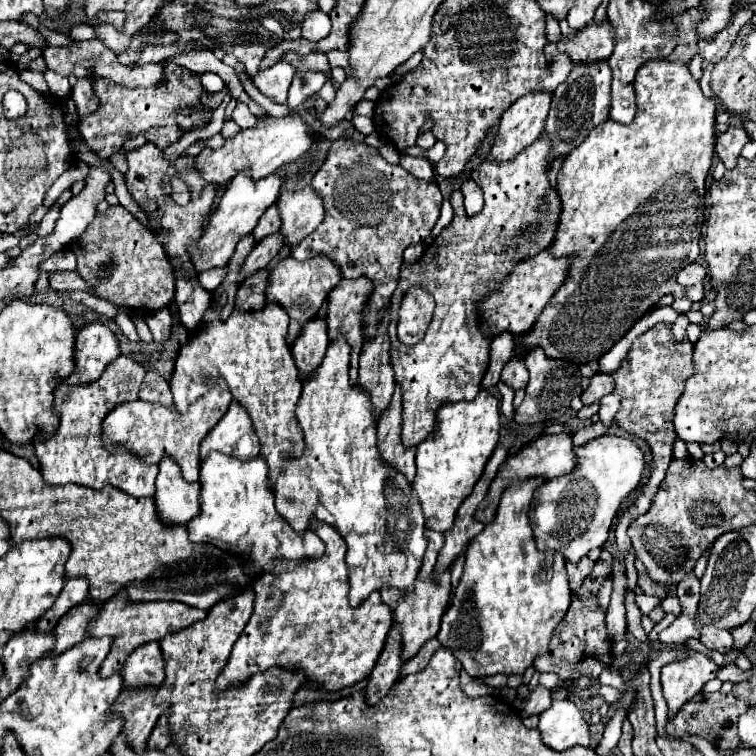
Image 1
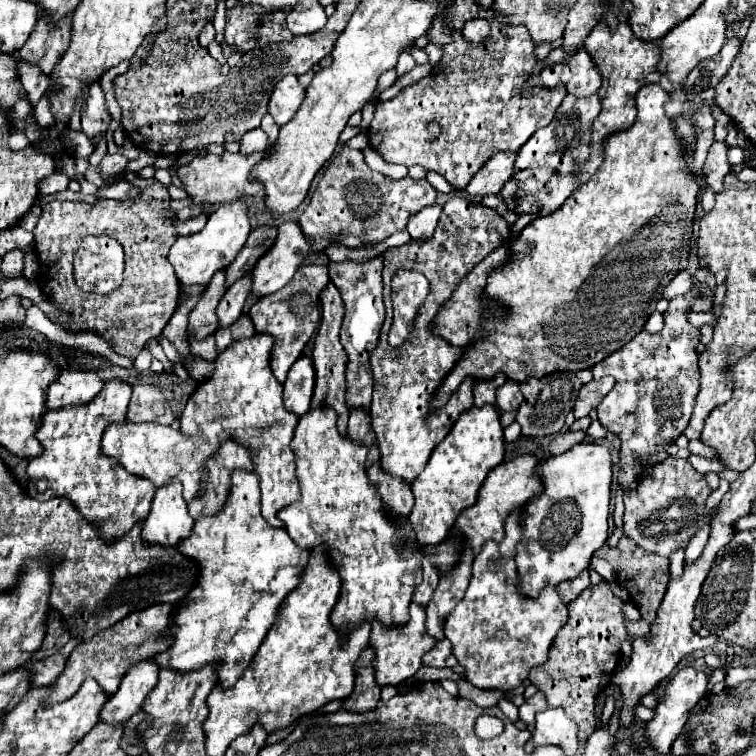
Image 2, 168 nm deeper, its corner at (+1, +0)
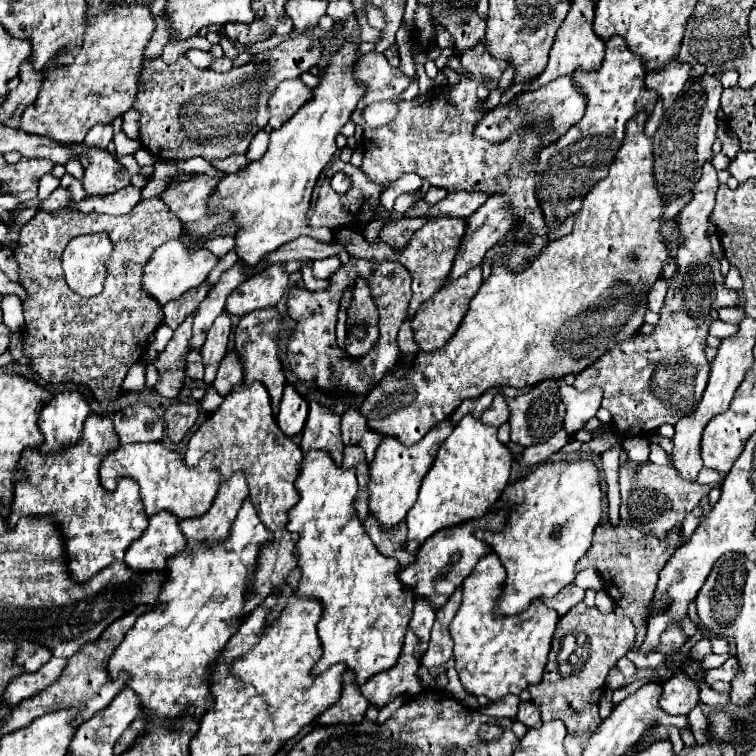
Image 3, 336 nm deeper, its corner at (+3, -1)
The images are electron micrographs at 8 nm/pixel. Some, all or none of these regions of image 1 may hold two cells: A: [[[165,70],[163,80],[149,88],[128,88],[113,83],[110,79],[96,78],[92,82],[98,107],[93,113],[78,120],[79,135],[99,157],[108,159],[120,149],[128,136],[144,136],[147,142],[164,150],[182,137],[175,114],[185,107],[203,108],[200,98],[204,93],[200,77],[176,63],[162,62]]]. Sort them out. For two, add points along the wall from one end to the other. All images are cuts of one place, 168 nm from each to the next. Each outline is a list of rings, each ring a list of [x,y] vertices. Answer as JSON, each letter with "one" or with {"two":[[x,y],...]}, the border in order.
{"A":"one"}

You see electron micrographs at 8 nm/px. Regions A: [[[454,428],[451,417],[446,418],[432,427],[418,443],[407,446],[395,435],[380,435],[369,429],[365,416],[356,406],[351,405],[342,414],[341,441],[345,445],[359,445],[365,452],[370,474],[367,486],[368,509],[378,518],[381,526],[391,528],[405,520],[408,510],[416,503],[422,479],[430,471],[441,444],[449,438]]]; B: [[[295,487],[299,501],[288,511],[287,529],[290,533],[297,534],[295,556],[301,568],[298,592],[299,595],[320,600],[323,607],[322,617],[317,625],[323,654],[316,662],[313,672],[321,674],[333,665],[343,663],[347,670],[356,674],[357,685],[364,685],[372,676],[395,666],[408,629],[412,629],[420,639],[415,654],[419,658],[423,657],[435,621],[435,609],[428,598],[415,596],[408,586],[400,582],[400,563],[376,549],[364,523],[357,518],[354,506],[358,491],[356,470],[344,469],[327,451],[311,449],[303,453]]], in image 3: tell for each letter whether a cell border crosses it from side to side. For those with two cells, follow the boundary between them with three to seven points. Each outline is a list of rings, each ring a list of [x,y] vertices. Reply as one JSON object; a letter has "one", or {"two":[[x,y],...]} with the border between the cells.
{"A":{"two":[[383,435],[375,449],[369,463]]},"B":{"two":[[416,596],[408,622],[409,628]]}}

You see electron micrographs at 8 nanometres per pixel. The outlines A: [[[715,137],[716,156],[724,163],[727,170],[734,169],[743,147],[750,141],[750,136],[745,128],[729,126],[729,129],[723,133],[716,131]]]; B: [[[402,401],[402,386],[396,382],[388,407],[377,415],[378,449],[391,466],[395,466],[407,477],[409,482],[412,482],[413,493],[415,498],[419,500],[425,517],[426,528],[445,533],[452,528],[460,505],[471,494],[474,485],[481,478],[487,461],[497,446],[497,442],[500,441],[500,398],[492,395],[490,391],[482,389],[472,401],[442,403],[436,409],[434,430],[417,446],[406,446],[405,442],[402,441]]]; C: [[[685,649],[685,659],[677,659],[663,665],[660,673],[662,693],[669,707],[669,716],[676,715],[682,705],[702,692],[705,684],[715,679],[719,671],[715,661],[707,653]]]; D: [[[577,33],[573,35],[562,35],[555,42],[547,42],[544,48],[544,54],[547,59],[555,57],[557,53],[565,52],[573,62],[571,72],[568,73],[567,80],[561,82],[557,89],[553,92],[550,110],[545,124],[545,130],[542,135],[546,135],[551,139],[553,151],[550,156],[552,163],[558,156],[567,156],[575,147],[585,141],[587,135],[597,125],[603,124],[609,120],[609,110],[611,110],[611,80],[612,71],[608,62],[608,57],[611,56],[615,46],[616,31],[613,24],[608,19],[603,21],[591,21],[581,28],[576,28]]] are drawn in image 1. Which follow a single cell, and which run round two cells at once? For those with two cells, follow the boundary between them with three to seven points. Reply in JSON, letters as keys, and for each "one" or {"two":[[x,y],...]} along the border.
{"A":"one","B":{"two":[[416,446],[415,473],[412,481]]},"C":"one","D":{"two":[[607,59],[576,60],[573,62]]}}

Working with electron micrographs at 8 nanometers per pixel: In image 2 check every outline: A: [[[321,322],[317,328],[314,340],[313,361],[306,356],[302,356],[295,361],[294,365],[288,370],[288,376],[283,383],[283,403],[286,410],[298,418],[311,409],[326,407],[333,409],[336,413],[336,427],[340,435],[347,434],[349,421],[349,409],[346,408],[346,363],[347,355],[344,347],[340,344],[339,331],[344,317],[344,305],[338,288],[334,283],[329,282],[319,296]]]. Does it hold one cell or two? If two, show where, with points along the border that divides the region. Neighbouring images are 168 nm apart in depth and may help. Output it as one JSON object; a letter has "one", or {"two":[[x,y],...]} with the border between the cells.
{"A":{"two":[[313,361],[314,382],[310,402],[311,408]]}}

